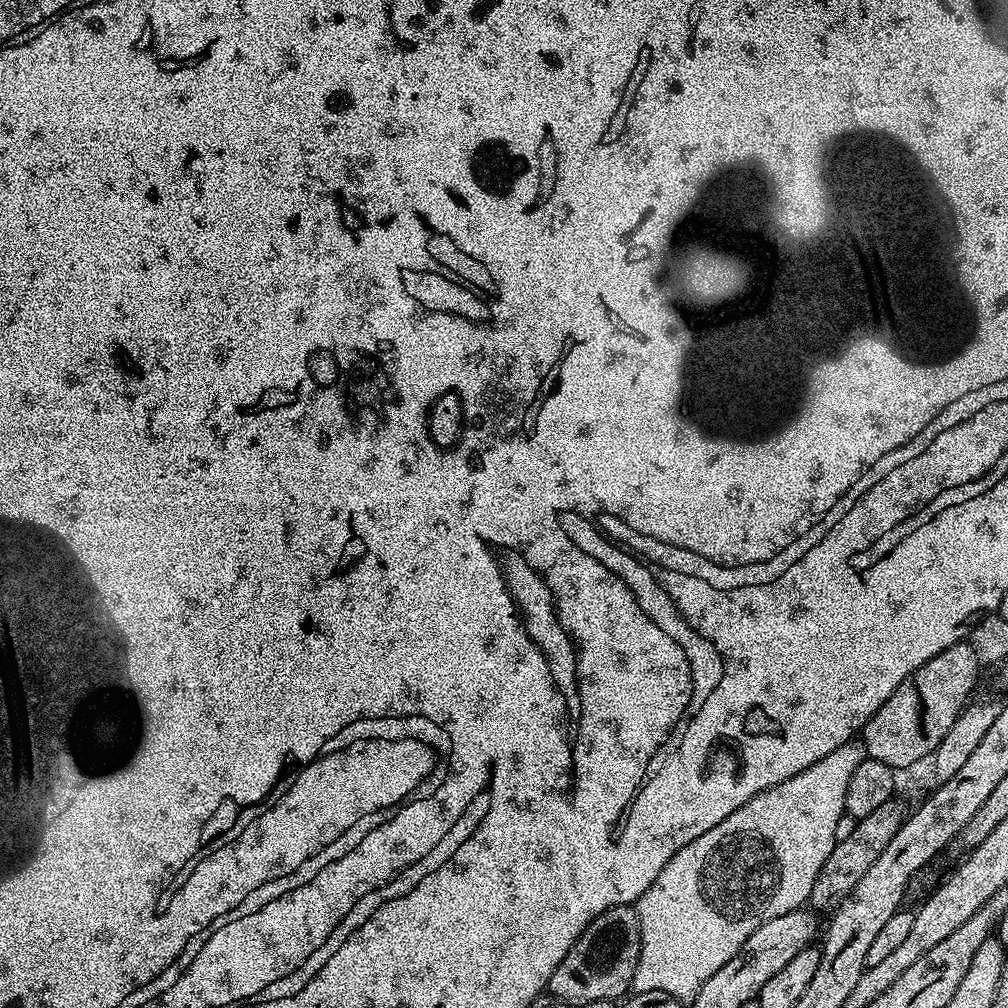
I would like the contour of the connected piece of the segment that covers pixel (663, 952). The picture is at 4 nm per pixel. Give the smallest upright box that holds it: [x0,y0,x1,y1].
[631,738,866,1001]

